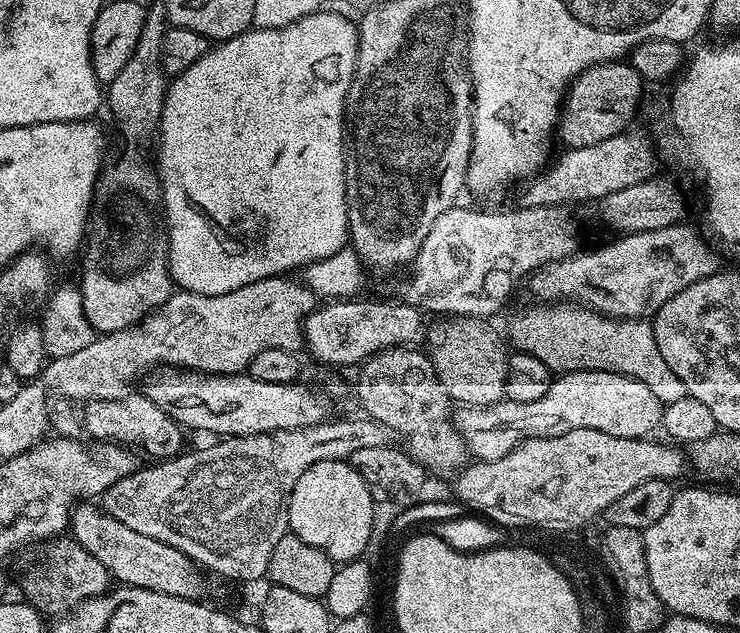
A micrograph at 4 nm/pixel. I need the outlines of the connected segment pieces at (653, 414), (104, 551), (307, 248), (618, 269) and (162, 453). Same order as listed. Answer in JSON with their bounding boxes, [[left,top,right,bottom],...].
[[454,372,664,461],[70,502,205,600],[154,10,358,296],[526,222,718,320],[86,394,185,462]]

